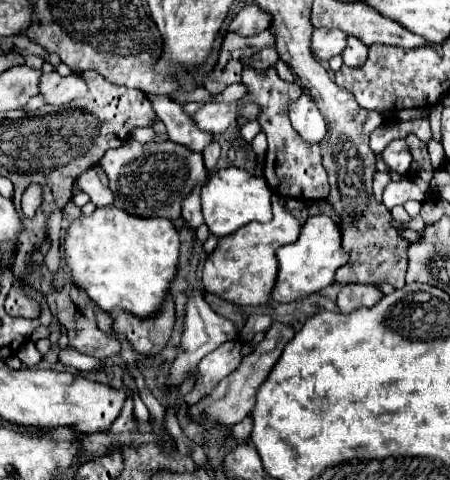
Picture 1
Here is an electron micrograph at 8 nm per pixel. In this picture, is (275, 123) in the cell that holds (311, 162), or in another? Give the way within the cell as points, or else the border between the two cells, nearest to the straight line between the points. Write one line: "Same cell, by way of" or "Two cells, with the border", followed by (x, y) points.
Same cell, by way of (289, 140)

